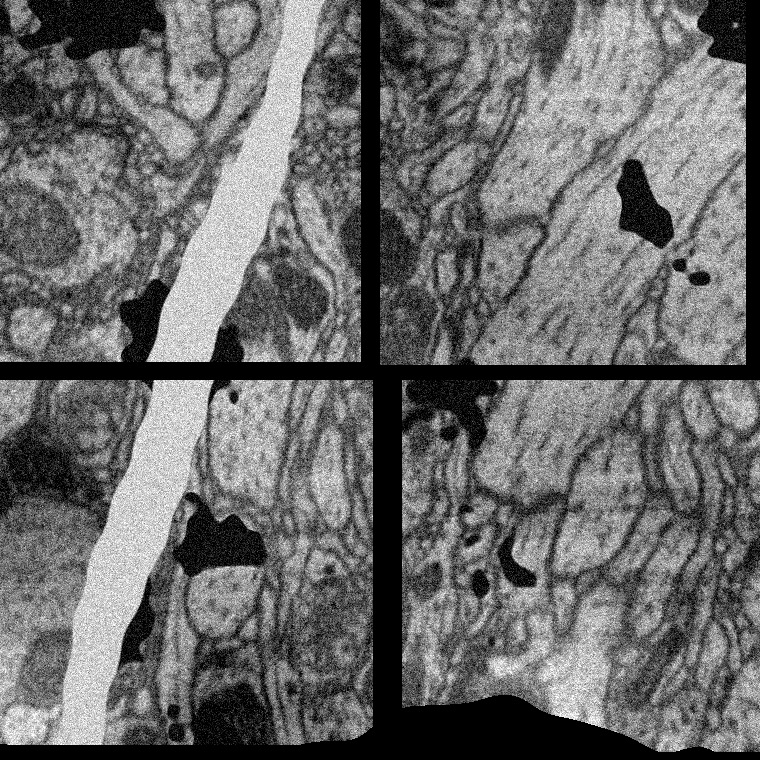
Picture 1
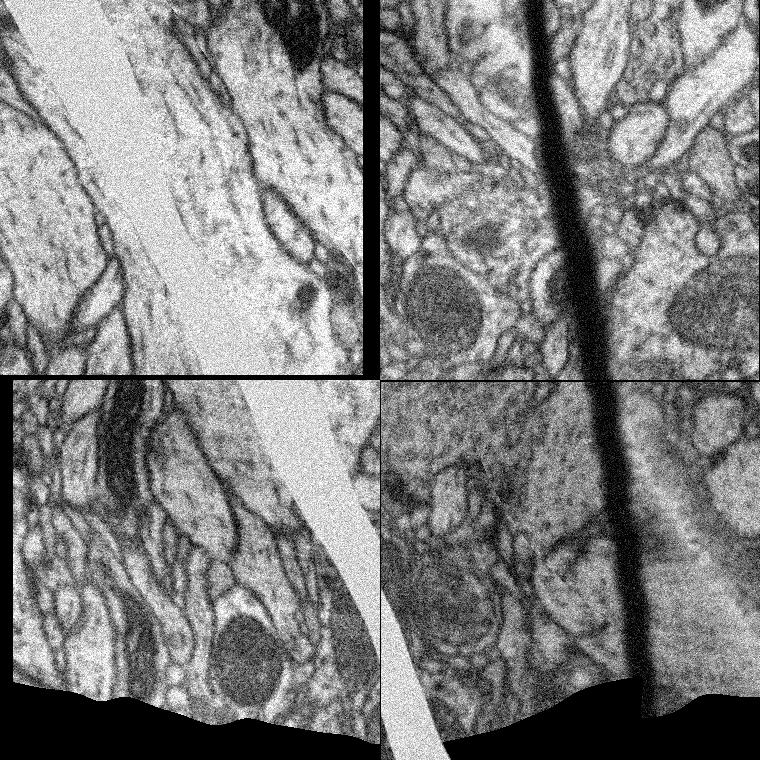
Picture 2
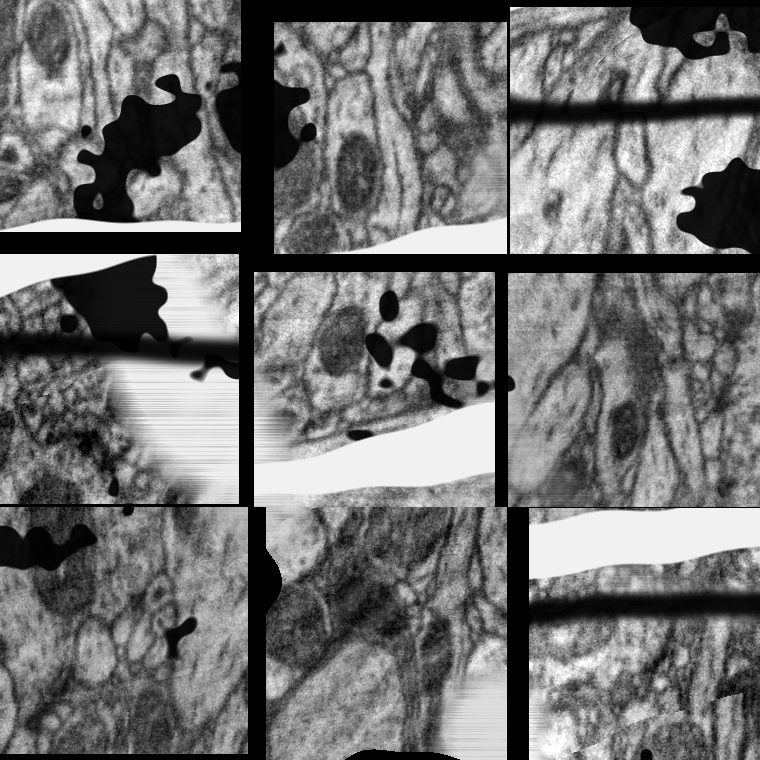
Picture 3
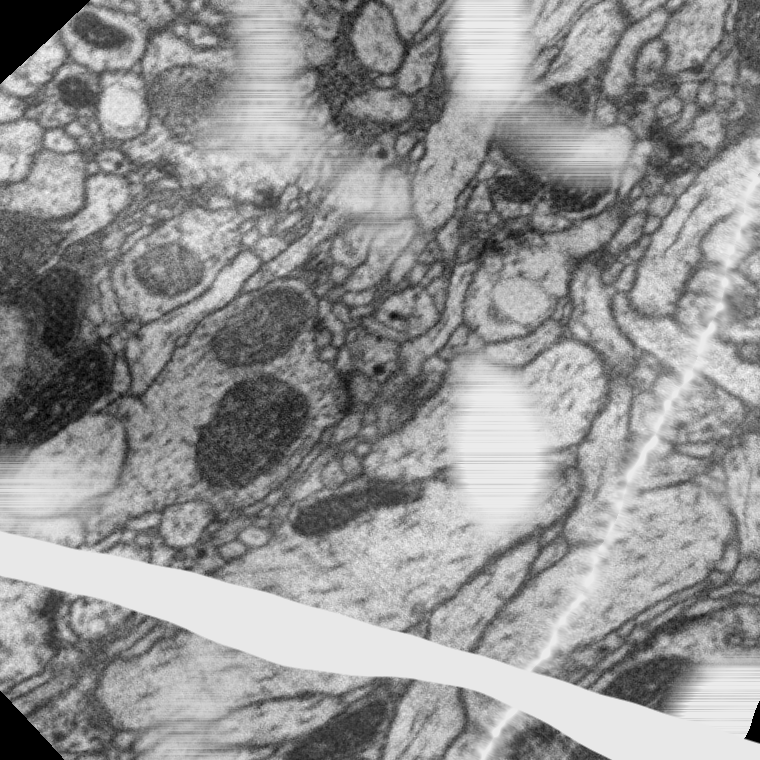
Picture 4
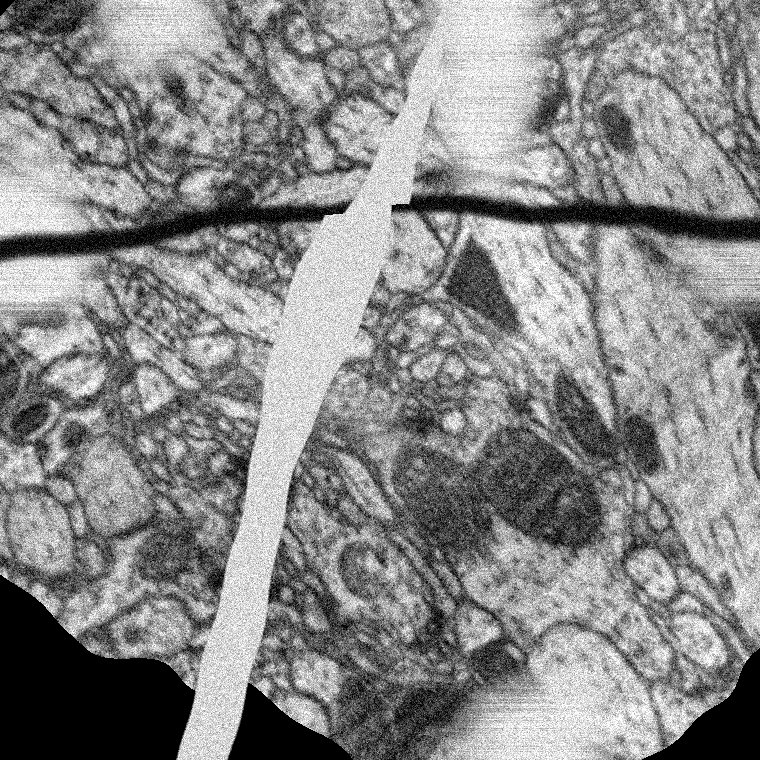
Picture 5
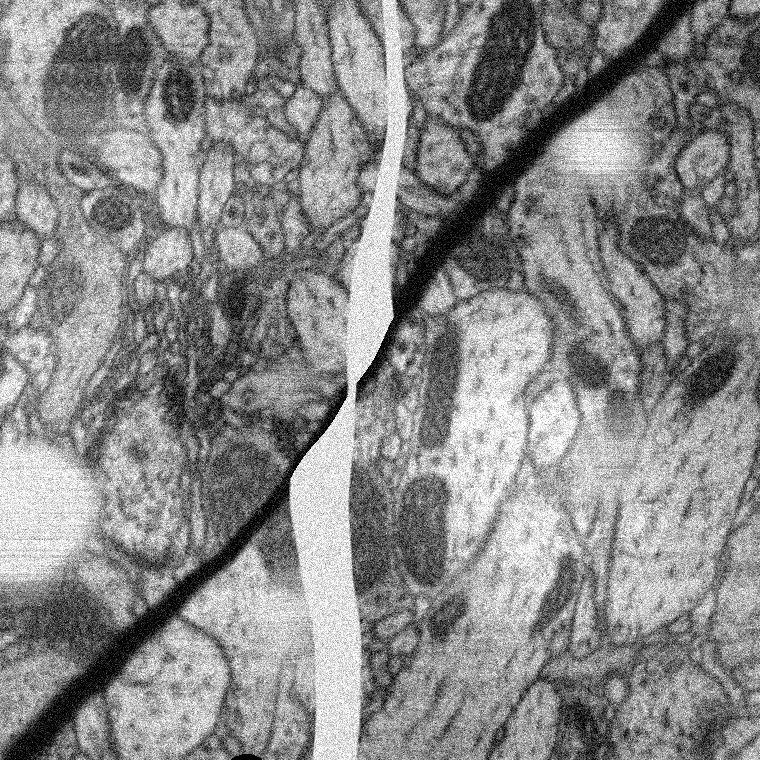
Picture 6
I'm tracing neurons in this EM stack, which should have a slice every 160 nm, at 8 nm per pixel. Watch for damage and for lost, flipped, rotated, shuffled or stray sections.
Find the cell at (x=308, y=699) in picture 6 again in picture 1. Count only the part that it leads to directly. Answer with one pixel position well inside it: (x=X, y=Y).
(x=327, y=480)

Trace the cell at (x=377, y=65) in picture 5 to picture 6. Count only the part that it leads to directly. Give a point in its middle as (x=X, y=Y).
(x=697, y=272)

